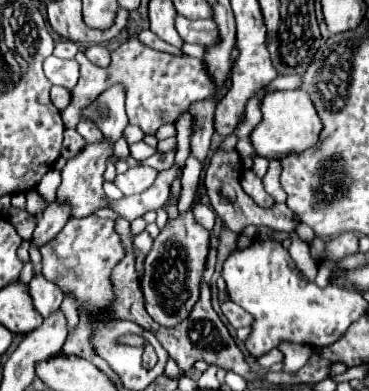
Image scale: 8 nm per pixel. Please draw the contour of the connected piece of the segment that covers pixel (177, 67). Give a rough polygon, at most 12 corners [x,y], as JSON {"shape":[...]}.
{"shape":[[133,36],[109,68],[75,57],[81,78],[61,112],[79,110],[123,84],[129,124],[145,134],[207,100],[203,60],[141,46]]}

